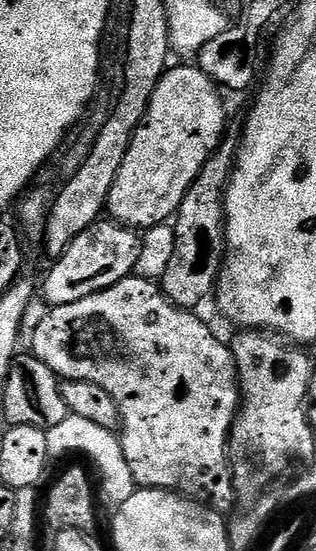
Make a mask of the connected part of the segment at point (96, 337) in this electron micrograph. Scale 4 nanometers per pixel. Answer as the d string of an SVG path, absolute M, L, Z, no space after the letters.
M138 277L124 278L114 284L109 290L86 296L86 300L74 300L74 304L53 306L47 311L49 314L36 326L32 334L31 353L36 355L38 361L51 368L56 377L61 380L90 380L90 384L98 384L98 388L106 388L110 396L114 396L114 404L118 404L120 424L118 437L121 445L126 449L126 461L130 464L130 471L136 481L137 487L149 490L171 490L173 494L183 494L194 502L200 502L212 510L228 512L232 505L238 502L235 484L232 482L232 472L229 465L229 435L232 424L236 419L237 411L241 407L241 393L237 385L235 361L229 350L229 343L220 339L202 319L199 313L191 310L182 310L177 307L163 293L155 281Z

